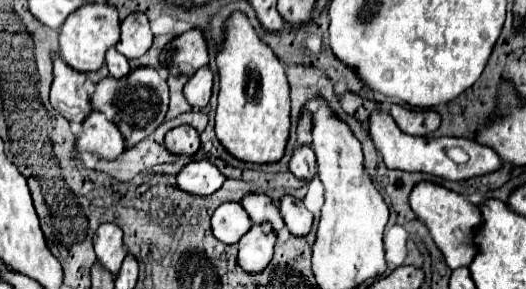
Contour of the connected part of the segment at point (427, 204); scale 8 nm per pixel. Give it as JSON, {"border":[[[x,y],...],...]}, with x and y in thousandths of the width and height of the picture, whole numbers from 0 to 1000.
{"border":[[[804,626],[781,654],[778,702],[781,702],[785,737],[812,779],[827,848],[838,862],[838,875],[857,931],[892,917],[899,903],[899,889],[907,875],[907,862],[899,848],[899,799],[914,772],[914,737],[888,682],[880,682],[835,633]]]}

